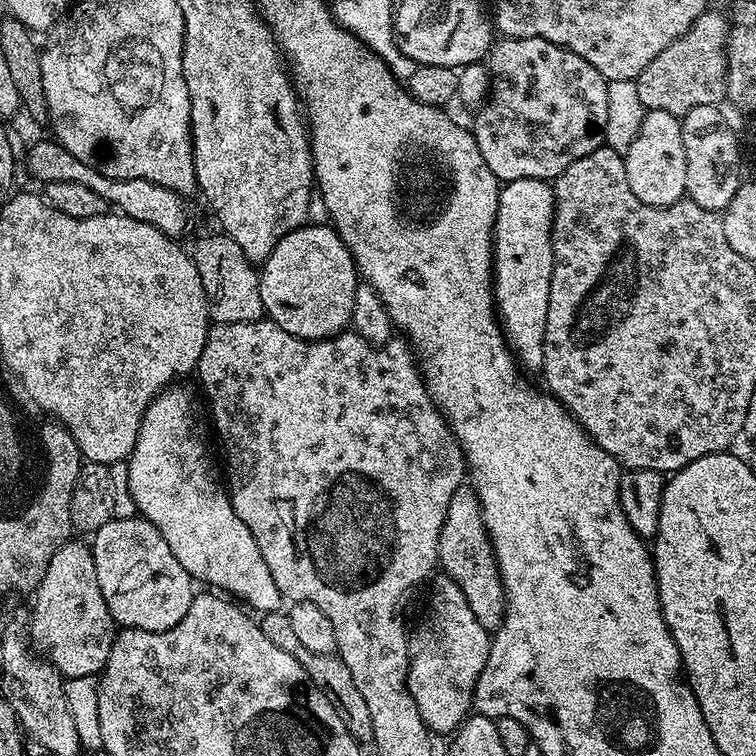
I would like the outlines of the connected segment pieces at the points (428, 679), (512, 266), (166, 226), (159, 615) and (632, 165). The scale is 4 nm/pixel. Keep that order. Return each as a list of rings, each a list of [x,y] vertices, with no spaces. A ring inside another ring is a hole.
[[[440,574],[431,584],[424,621],[410,632],[408,689],[429,733],[452,734],[473,711],[476,683],[488,661],[490,632],[474,618],[474,610],[470,610],[458,582]]]
[[[518,178],[501,187],[496,211],[496,224],[492,227],[492,259],[494,261],[494,299],[498,319],[504,335],[519,363],[525,369],[544,367],[544,339],[546,338],[546,310],[550,306],[550,278],[554,274],[552,249],[552,219],[556,209],[553,185],[538,178]]]
[[[47,139],[38,141],[28,152],[28,172],[34,179],[40,180],[41,185],[50,182],[78,182],[94,190],[94,194],[98,194],[98,198],[105,200],[117,213],[138,222],[146,222],[154,226],[154,230],[162,230],[162,234],[180,238],[187,230],[188,223],[192,220],[192,208],[185,197],[166,186],[158,186],[145,180],[119,180],[103,176],[98,170],[86,166],[86,162],[74,158],[74,154],[57,144],[55,139]]]
[[[139,515],[121,520],[113,518],[97,529],[92,538],[90,547],[94,566],[98,570],[98,586],[102,590],[102,598],[106,598],[106,606],[113,620],[120,628],[165,632],[186,618],[186,610],[190,610],[194,595],[194,581],[182,562],[174,558],[174,550],[166,546],[166,538],[162,538],[160,531],[149,520]]]
[[[666,110],[645,111],[637,137],[623,153],[626,182],[630,182],[638,202],[646,202],[646,206],[665,208],[685,199],[686,146],[682,146],[680,122],[681,117],[666,114]]]

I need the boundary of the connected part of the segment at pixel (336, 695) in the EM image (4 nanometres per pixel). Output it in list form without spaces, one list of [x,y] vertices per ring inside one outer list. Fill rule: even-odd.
[[[287,611],[265,612],[259,617],[258,623],[262,634],[266,634],[266,638],[270,638],[270,642],[274,642],[274,646],[278,646],[278,650],[286,650],[286,654],[298,658],[298,662],[304,667],[308,677],[312,679],[313,686],[331,698],[344,717],[344,725],[348,733],[358,742],[371,741],[374,726],[370,722],[370,709],[366,707],[366,702],[362,699],[358,686],[354,686],[354,677],[350,674],[350,670],[346,670],[346,662],[342,662],[339,655],[336,654],[327,656],[306,650],[306,645],[298,639],[296,631],[290,627]]]

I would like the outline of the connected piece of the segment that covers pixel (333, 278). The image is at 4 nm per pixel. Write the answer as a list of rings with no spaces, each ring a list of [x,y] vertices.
[[[305,223],[303,228],[296,228],[286,234],[286,238],[282,238],[278,246],[274,246],[270,258],[266,258],[259,269],[260,293],[267,319],[282,326],[286,334],[294,334],[303,340],[328,340],[331,336],[340,335],[352,323],[358,273],[350,250],[342,242],[336,229],[312,223]]]

